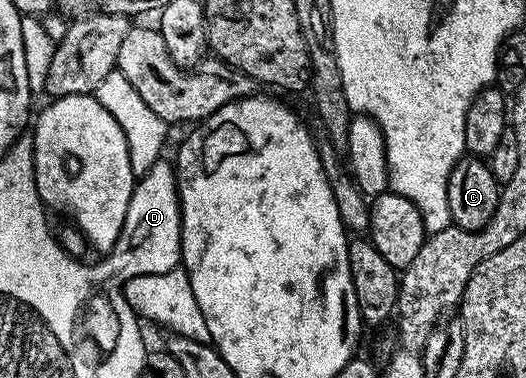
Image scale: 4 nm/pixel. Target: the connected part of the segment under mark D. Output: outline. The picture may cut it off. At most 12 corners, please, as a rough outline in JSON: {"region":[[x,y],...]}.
{"region":[[176,167],[135,184],[114,248],[77,261],[87,286],[119,290],[182,261]]}

